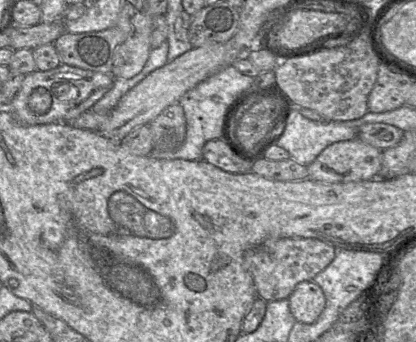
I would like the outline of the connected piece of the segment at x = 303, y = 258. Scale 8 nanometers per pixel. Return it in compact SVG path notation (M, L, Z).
M281 238L268 241L251 249L245 257L245 267L251 274L257 297L266 302L288 299L295 287L304 281L313 281L314 277L323 271L335 258L337 249L326 242L314 238Z

